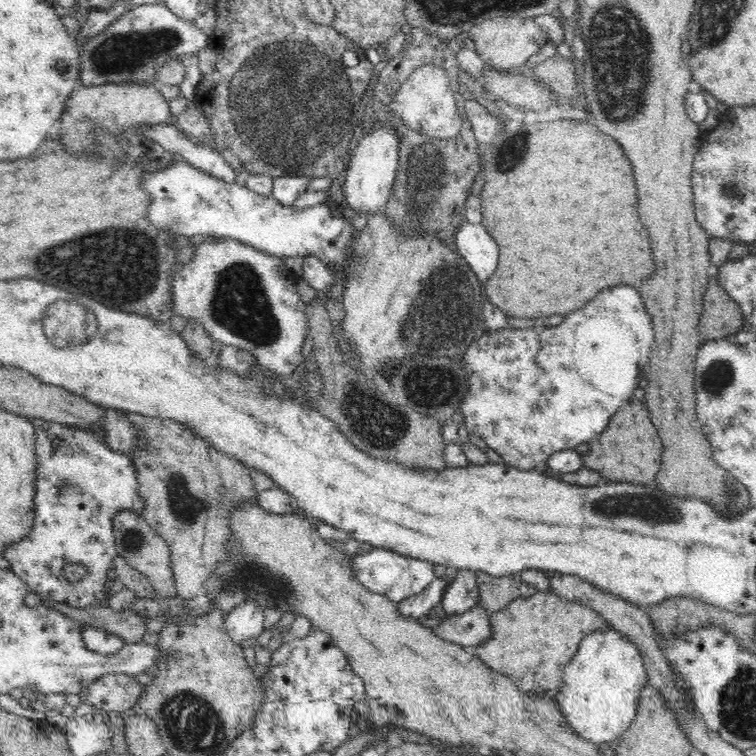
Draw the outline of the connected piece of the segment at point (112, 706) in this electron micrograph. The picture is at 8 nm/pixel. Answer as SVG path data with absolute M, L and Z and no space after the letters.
M106 674L82 689L79 696L82 702L102 708L106 711L116 710L121 716L127 716L137 711L137 700L143 695L145 686L134 680L132 674Z

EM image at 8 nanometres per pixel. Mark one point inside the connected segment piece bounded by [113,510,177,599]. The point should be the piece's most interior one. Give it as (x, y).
(144, 549)

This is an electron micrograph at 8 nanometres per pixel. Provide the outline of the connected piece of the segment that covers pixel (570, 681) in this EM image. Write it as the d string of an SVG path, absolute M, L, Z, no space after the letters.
M605 628L582 638L576 654L564 667L559 693L554 699L576 735L590 743L612 742L630 728L636 716L640 690L648 682L636 643L615 629Z

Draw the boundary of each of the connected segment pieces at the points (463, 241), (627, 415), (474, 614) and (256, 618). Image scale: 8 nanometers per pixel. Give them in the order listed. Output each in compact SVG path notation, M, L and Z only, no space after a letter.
M462 223L454 233L453 246L483 283L494 274L498 266L498 246L482 224Z
M632 397L613 415L604 432L594 441L589 441L590 450L583 457L583 466L600 472L606 481L634 484L652 484L659 468L663 444L652 422L646 404Z
M474 605L459 615L449 615L439 626L432 628L434 635L448 642L462 646L476 646L490 640L492 627L490 613L482 606Z
M254 599L241 602L225 615L227 634L236 645L244 640L258 638L265 630L264 608Z

